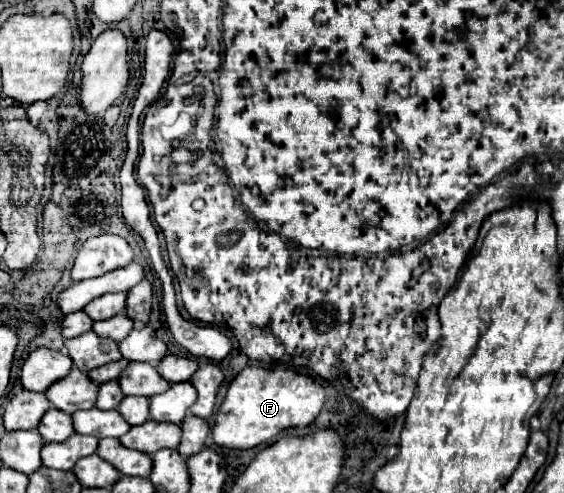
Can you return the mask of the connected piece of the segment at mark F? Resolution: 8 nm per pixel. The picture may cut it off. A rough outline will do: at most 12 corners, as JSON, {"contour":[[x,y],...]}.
{"contour":[[247,366],[217,412],[217,446],[247,450],[325,404],[309,374]]}

